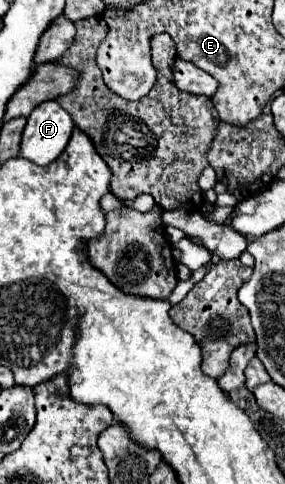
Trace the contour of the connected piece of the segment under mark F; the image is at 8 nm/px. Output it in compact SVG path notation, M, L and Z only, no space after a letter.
M56 100L42 102L28 116L20 154L38 166L48 166L66 148L74 122Z

